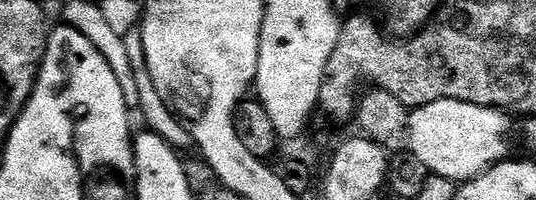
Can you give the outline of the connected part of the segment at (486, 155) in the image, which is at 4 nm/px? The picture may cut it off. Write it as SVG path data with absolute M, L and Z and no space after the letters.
M441 100L432 102L428 106L413 109L410 115L410 145L409 151L413 152L430 173L435 176L452 178L459 182L469 182L476 176L487 172L491 166L501 164L511 155L510 140L506 135L510 132L510 120L501 108L476 106L472 102L459 100Z

